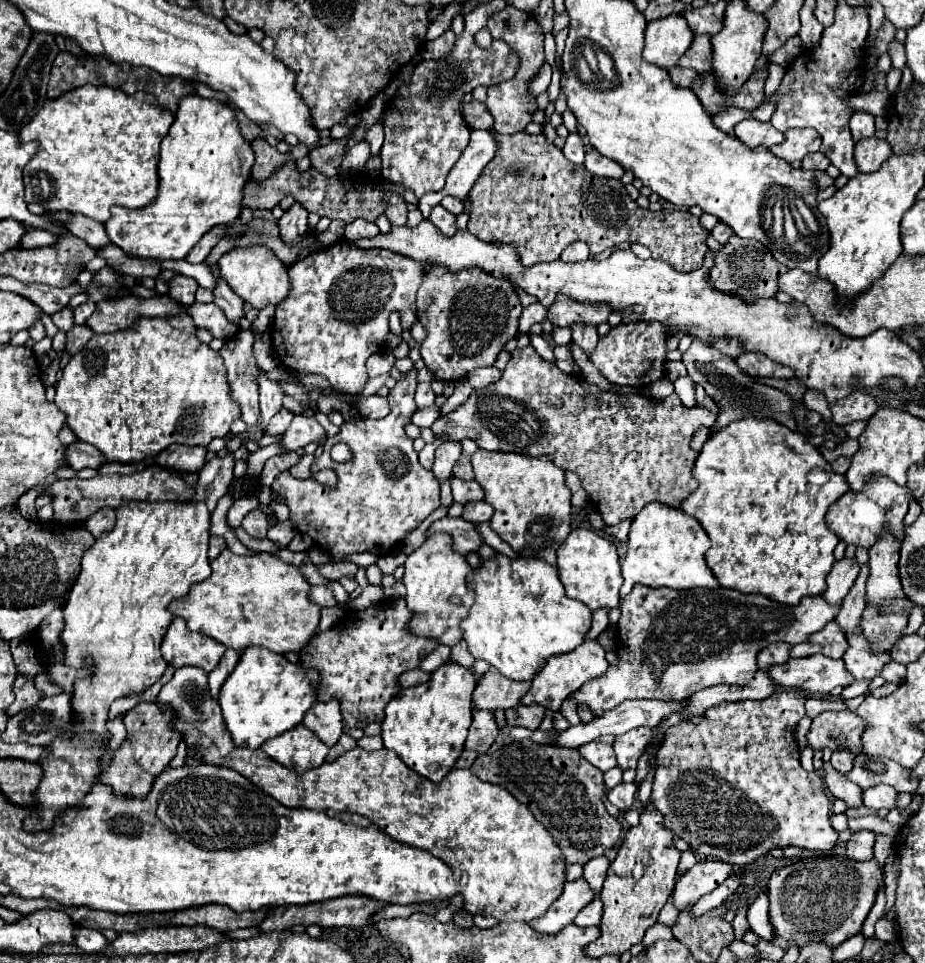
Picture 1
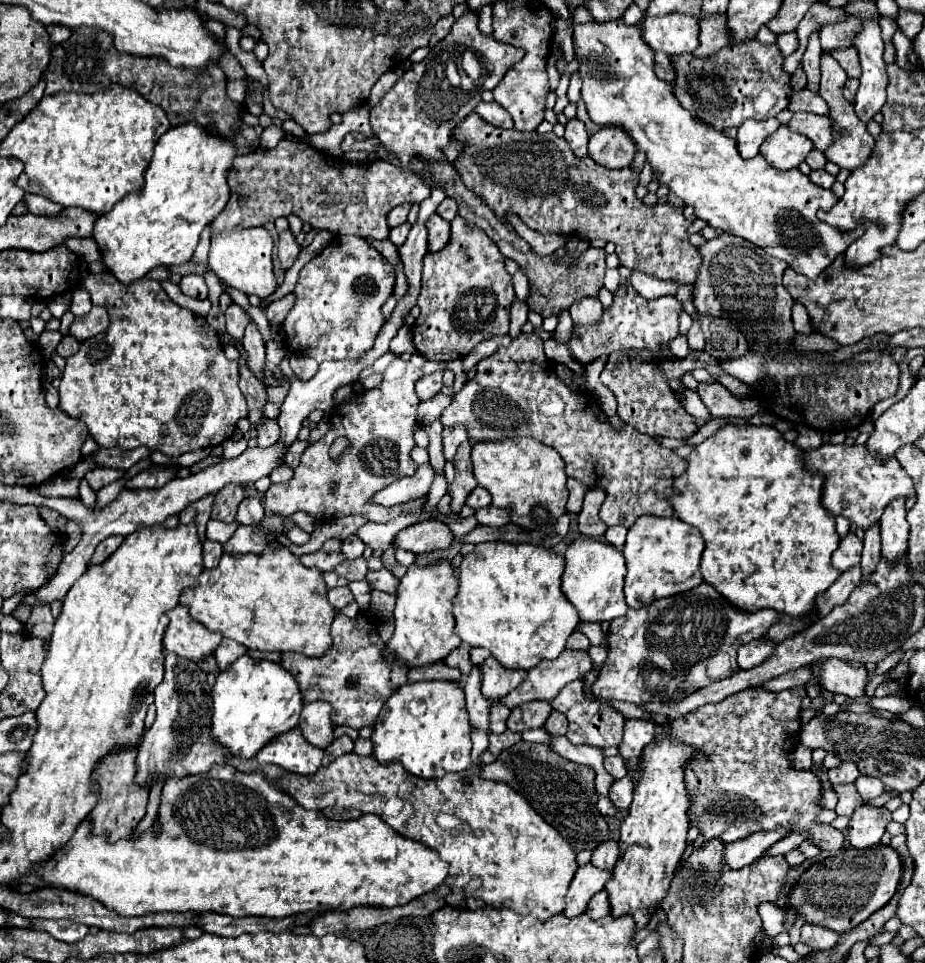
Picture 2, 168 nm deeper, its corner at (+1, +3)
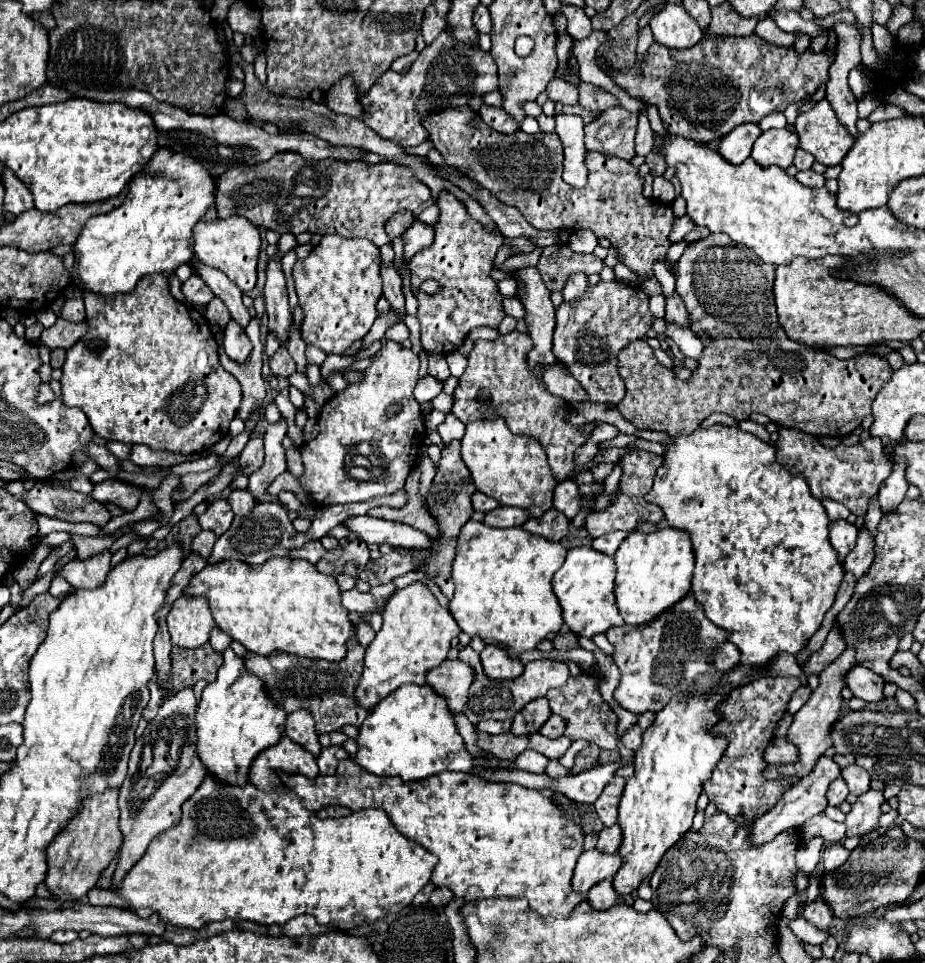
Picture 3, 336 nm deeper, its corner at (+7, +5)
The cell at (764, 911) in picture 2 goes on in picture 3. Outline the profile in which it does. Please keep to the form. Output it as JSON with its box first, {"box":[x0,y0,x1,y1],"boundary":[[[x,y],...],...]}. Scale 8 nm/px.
{"box":[791,918,831,944],"boundary":[[[797,918],[797,920],[793,920],[793,924],[791,924],[791,930],[795,930],[795,934],[803,940],[803,942],[807,942],[807,944],[823,944],[831,934],[829,932],[821,932],[821,930],[817,930],[815,926],[811,926],[805,918]]]}

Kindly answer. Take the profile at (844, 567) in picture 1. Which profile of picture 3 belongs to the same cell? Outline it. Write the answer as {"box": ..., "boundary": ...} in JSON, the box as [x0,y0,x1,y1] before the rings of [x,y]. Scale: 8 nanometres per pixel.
{"box":[829,520,857,562],"boundary":[[[837,520],[829,524],[829,540],[831,546],[837,550],[839,560],[843,562],[845,556],[855,548],[855,540],[857,540],[857,526],[849,524],[847,520]]]}

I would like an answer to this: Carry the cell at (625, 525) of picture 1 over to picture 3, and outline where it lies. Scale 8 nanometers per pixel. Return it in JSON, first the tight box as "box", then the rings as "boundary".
{"box":[591,532,627,556],"boundary":[[[611,532],[611,534],[607,534],[607,536],[595,538],[593,544],[591,544],[591,548],[597,550],[597,552],[603,552],[603,554],[607,554],[607,556],[613,556],[613,554],[617,552],[619,544],[621,544],[625,538],[627,538],[627,532]]]}

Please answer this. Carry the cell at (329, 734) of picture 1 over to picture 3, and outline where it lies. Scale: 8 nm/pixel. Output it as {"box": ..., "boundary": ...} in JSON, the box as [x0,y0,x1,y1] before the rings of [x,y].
{"box":[285,712,321,756],"boundary":[[[291,712],[287,716],[285,736],[289,736],[295,744],[309,750],[313,756],[319,756],[321,744],[315,732],[315,722],[313,722],[311,712]]]}

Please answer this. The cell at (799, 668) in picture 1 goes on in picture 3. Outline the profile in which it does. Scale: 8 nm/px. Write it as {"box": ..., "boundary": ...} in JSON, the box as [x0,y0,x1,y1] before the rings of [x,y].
{"box":[845,666,885,702],"boundary":[[[855,666],[847,678],[845,678],[845,684],[847,688],[861,700],[865,702],[879,702],[879,700],[885,700],[885,694],[883,694],[883,678],[875,676],[875,672],[863,668],[863,666]]]}

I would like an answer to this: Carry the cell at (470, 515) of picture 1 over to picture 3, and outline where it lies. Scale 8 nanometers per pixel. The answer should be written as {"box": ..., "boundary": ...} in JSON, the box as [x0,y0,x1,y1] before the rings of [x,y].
{"box":[485,506,529,528],"boundary":[[[499,506],[493,512],[485,514],[485,522],[489,526],[499,528],[511,528],[511,526],[523,526],[529,520],[529,512],[517,506]]]}

